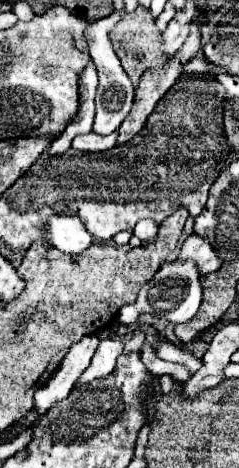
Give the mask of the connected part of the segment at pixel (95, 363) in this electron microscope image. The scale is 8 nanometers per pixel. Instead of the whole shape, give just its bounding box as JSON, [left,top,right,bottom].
[76,338,122,384]

